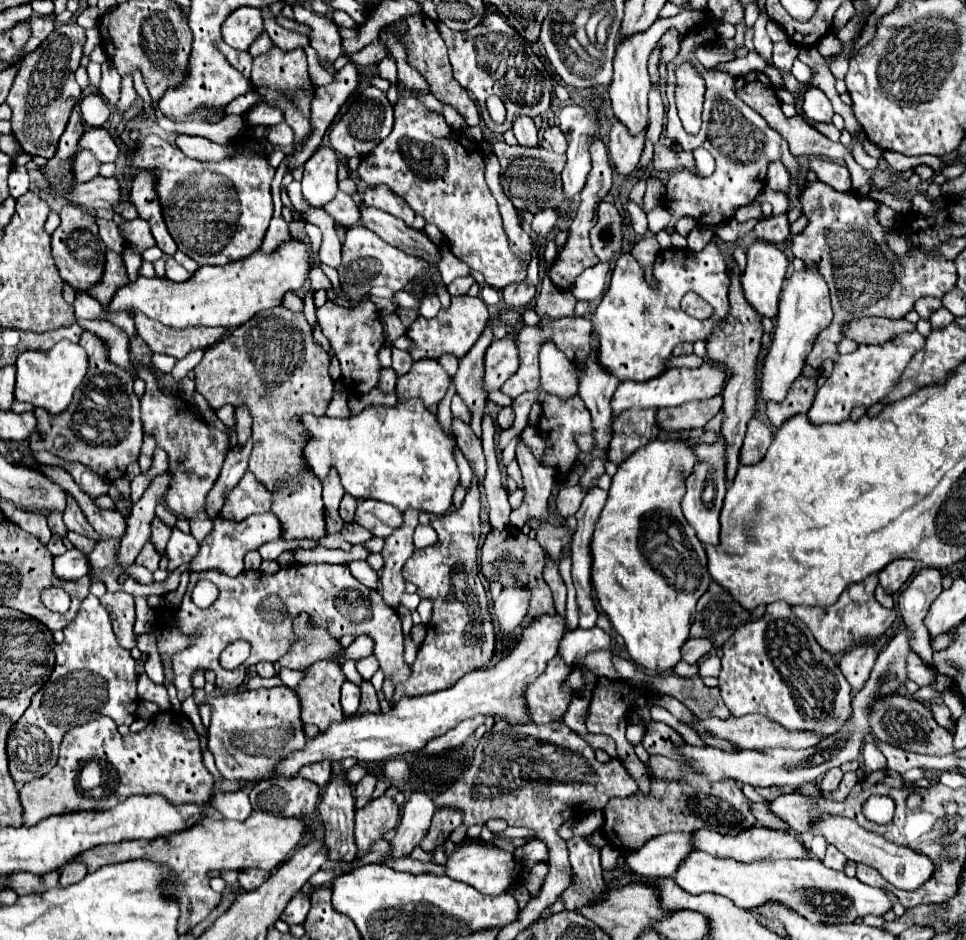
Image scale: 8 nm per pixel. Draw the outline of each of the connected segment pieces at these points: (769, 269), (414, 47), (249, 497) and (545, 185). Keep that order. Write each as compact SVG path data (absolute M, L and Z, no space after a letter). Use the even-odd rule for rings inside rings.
M757 240L747 250L747 266L741 274L741 286L749 304L765 318L777 316L779 294L787 278L789 260L775 244Z
M413 14L409 18L403 18L403 22L407 24L407 30L405 34L401 34L401 42L405 44L407 48L407 62L425 78L425 82L429 84L429 90L431 94L443 102L443 104L451 104L467 122L467 126L477 126L481 122L479 118L479 110L475 106L475 102L471 100L471 96L467 94L467 90L463 90L453 74L451 74L451 64L449 64L449 58L447 58L447 50L445 50L445 42L439 34L439 30L435 28L433 20L425 14Z
M247 470L247 474L237 484L239 494L229 494L225 500L225 506L219 516L243 520L251 514L269 512L271 510L271 494L257 482L257 478Z
M489 140L489 148L499 158L503 194L511 198L515 210L537 214L539 210L557 208L561 216L569 212L571 200L563 194L563 184L561 184L561 172L567 160L565 154L555 154L553 150L547 150L543 146L533 146L533 148L525 148L519 144L509 146L503 140Z

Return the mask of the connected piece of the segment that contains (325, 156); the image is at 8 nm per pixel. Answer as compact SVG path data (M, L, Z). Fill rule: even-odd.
M321 146L307 162L303 174L303 200L313 208L323 208L337 194L337 154Z

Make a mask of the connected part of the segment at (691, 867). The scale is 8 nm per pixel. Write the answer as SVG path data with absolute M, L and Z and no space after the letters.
M695 850L679 866L675 882L689 894L721 894L745 910L763 906L767 902L779 902L815 924L851 924L867 914L885 916L889 910L893 910L893 900L887 896L887 892L867 886L857 878L847 878L845 872L835 872L815 858L739 862L733 858L715 858Z

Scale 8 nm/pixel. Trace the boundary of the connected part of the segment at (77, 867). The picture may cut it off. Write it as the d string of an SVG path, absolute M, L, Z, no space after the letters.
M73 860L67 866L63 866L59 884L61 886L71 886L71 884L81 882L83 876L87 876L87 866L83 866L83 862L79 862L79 860Z

